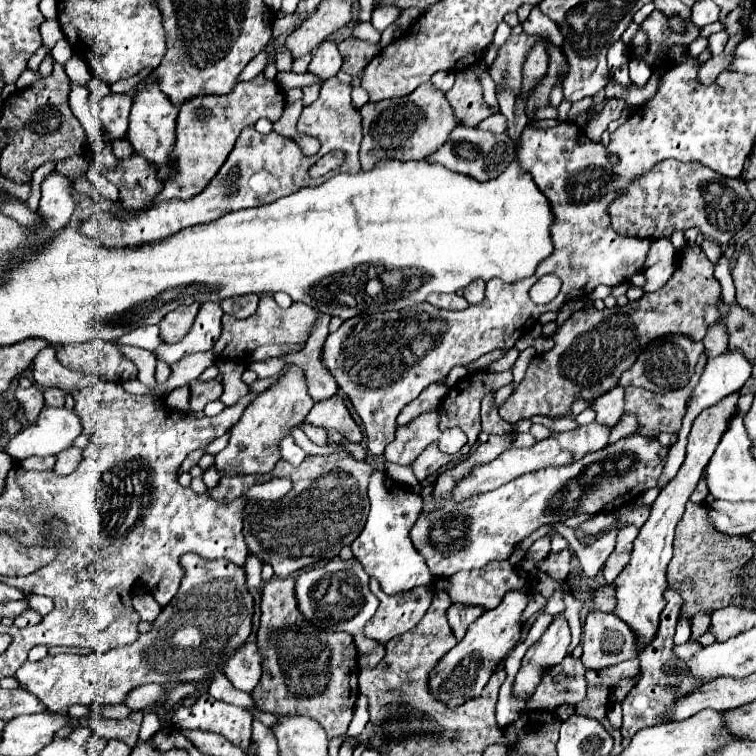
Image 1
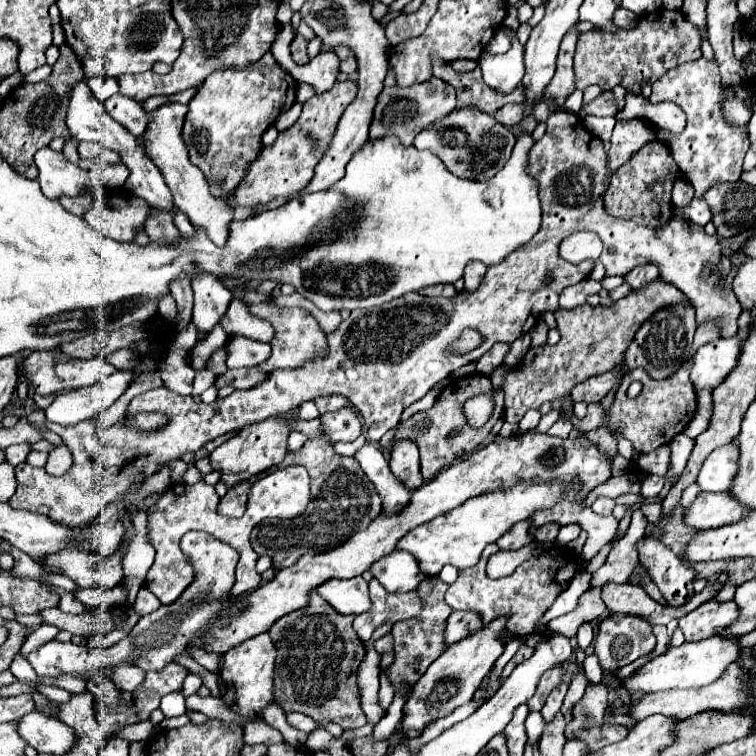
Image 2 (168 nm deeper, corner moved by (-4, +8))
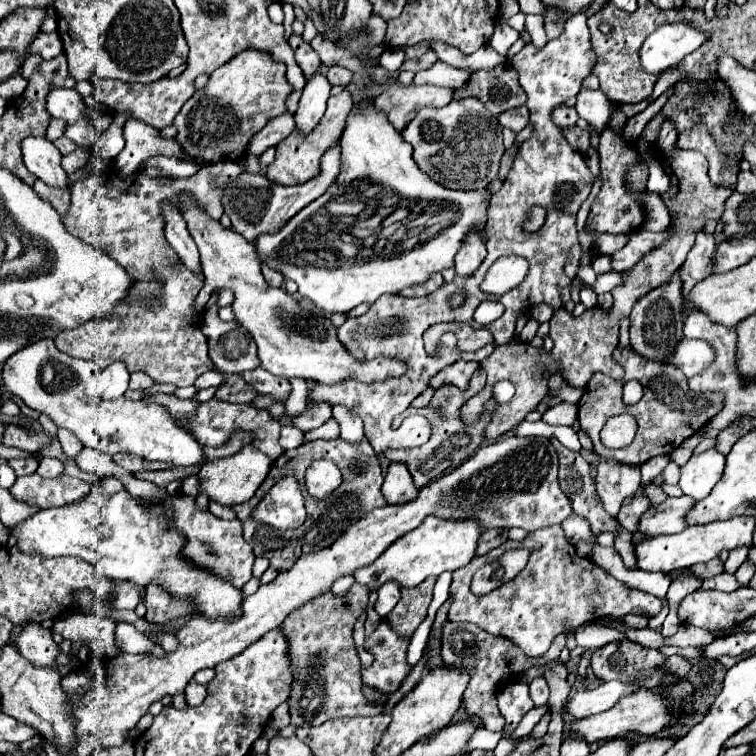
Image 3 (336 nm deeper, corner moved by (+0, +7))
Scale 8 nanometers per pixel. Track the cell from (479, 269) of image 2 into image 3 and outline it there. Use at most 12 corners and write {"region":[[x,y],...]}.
{"region":[[473,232],[455,256],[455,272],[471,276],[485,260],[485,240]]}

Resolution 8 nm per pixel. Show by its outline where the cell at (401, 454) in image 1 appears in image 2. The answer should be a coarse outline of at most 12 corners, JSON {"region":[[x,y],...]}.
{"region":[[397,441],[391,473],[411,491],[421,487],[419,451]]}

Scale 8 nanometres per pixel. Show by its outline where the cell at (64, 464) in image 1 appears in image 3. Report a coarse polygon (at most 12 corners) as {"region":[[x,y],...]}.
{"region":[[43,458],[37,474],[43,478],[63,474],[63,464],[57,458]]}

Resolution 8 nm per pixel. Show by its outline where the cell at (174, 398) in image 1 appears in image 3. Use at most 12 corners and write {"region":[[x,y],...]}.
{"region":[[213,370],[195,380],[195,388],[219,386],[223,376]]}

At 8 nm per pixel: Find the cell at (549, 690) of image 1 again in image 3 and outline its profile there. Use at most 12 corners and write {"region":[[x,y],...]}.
{"region":[[535,678],[529,684],[531,700],[543,706],[549,696],[545,678]]}

